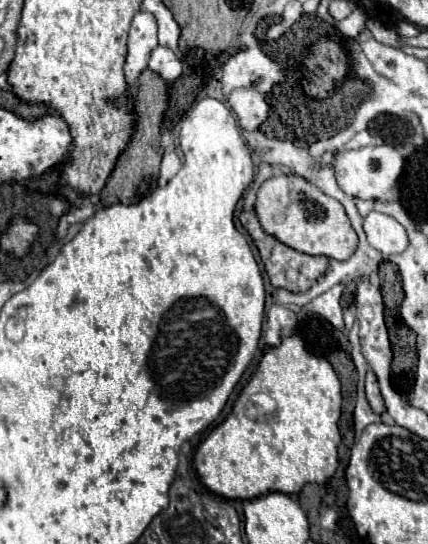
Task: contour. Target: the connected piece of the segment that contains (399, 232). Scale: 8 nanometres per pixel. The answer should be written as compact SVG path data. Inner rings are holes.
M373 211L365 217L363 229L367 233L369 245L381 251L383 255L401 253L403 249L407 249L407 231L391 215Z

